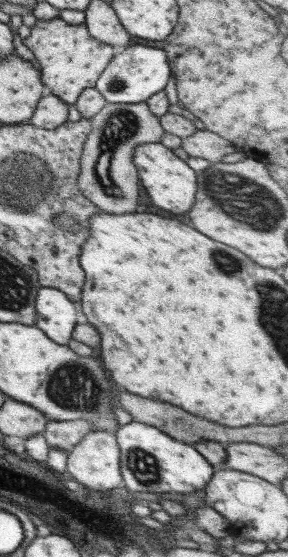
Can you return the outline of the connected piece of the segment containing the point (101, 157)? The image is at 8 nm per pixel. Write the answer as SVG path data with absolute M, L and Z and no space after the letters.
M145 102L138 104L106 103L90 119L90 132L86 135L79 158L81 172L78 173L77 185L80 192L95 204L100 211L110 214L134 212L138 202L138 173L132 162L133 148L144 143L158 143L165 133L159 125L159 118L150 114Z

